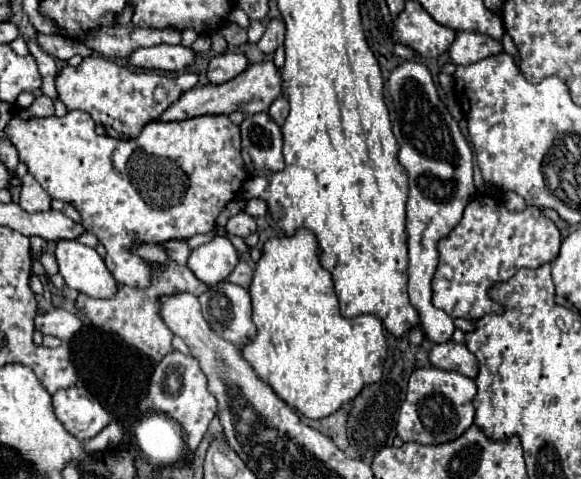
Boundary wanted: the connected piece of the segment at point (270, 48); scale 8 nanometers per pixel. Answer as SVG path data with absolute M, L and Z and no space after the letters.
M280 18L270 20L264 36L262 36L260 42L258 42L258 48L260 48L264 54L274 54L274 50L284 44L284 34L286 34L284 22L282 22Z

